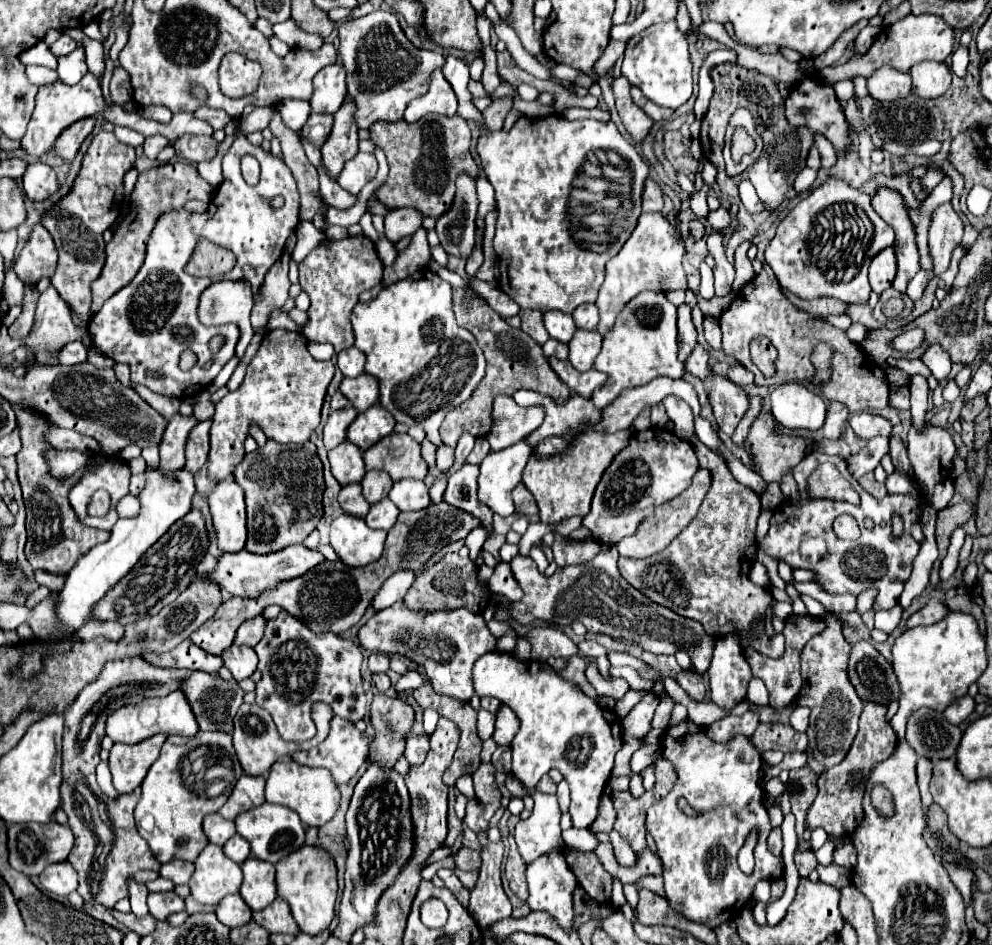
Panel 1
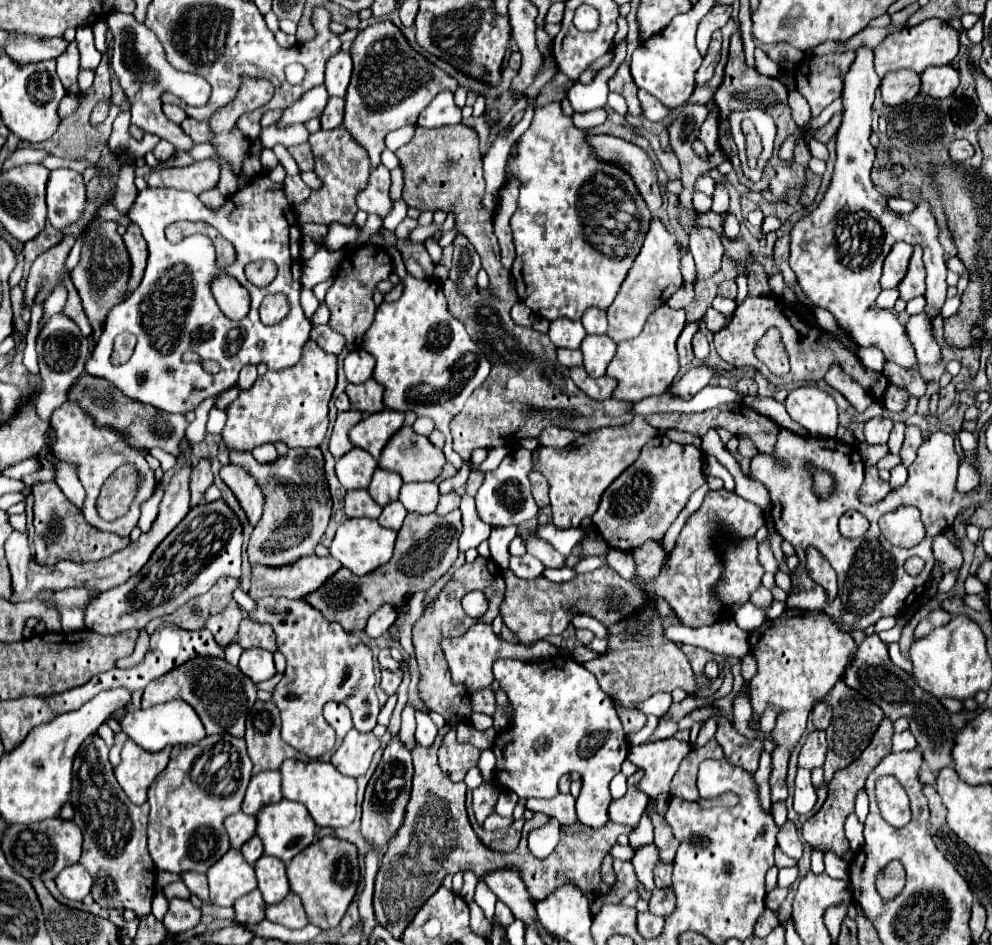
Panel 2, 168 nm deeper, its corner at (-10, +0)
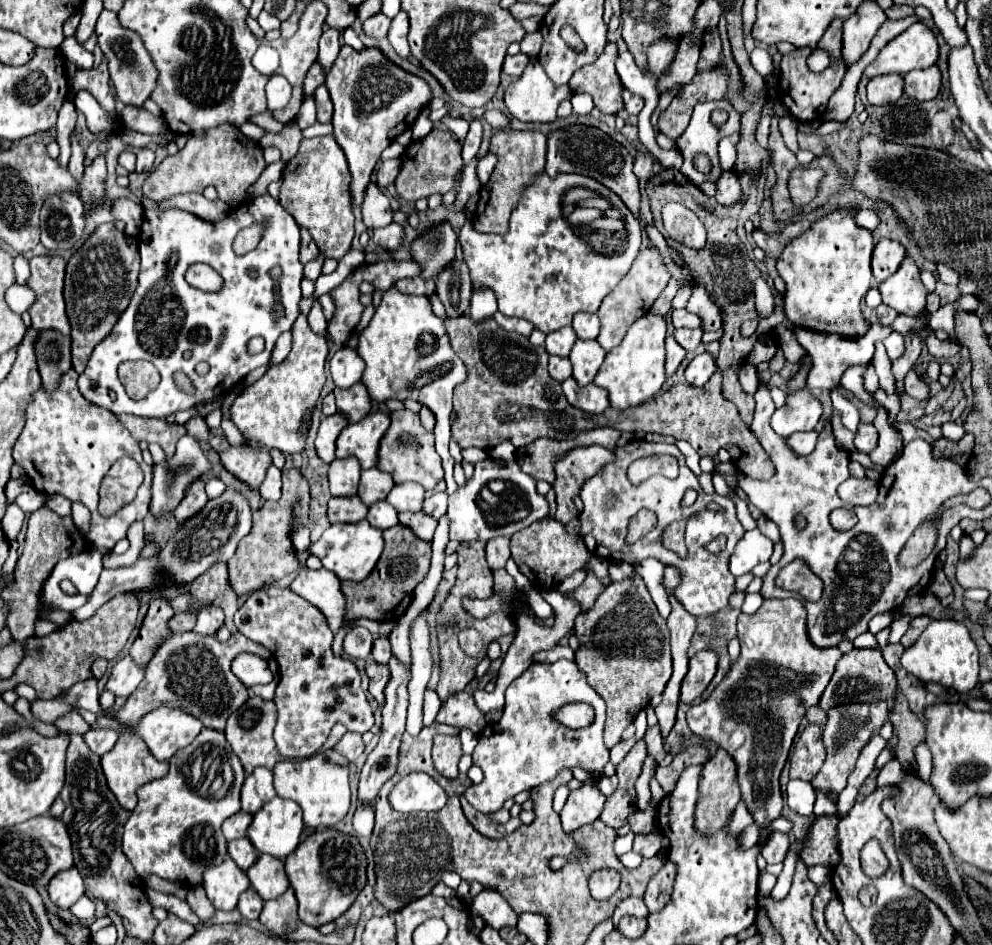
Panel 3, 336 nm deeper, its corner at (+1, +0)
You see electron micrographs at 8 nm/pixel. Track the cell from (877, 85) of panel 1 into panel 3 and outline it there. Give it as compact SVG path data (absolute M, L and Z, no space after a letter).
M888 74L872 78L868 82L868 102L870 104L894 104L902 96L902 76Z

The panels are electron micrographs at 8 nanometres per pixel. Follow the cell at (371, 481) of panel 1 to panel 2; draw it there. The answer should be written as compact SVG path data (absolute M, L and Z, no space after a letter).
M377 468L375 474L373 474L373 480L371 480L369 488L367 488L367 492L371 494L371 498L373 498L379 506L385 506L385 504L397 500L401 484L403 484L403 482L401 482L399 474Z

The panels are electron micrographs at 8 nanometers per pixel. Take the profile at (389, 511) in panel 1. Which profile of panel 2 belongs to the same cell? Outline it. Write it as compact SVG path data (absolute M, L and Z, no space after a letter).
M395 500L395 502L389 502L387 506L383 506L383 514L379 516L379 524L385 528L391 528L391 530L399 530L405 516L407 516L405 506L399 500Z

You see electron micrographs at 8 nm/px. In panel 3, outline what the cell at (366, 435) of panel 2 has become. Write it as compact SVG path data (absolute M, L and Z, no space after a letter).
M376 412L368 414L356 424L348 424L336 442L336 458L354 456L362 468L374 468L378 464L380 438L390 426L390 416Z

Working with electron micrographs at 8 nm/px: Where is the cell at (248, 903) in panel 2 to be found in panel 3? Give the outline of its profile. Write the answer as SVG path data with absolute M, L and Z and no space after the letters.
M248 888L244 894L240 894L240 902L238 902L238 910L246 920L256 920L260 916L264 900L256 894L256 890Z

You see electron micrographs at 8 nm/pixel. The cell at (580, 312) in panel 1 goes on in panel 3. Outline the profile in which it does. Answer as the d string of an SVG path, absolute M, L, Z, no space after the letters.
M580 312L574 316L574 324L572 324L574 332L600 332L600 320L596 314L588 314L588 312Z

